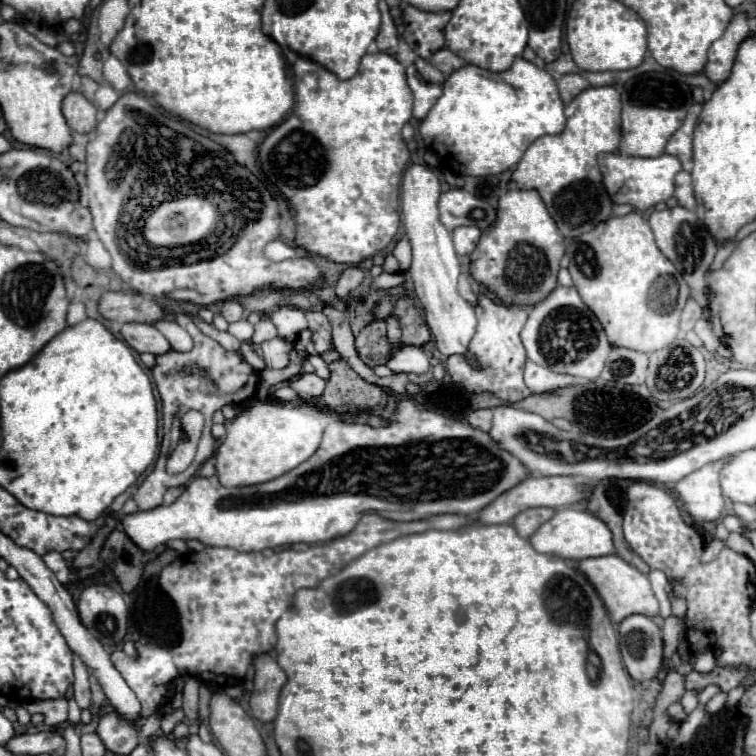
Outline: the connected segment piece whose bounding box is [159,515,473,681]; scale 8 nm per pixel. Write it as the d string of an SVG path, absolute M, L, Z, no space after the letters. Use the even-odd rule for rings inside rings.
M365 515L353 535L313 545L307 551L281 549L267 559L259 553L237 553L233 549L213 549L205 545L201 553L185 553L169 563L159 575L159 585L173 599L181 623L181 643L173 649L173 661L181 673L189 671L203 681L213 681L217 677L241 679L245 677L253 655L267 653L275 647L275 623L291 605L297 589L317 587L325 577L335 575L369 549L401 535L427 529L459 529L461 523L469 521L473 519L461 515L437 515L417 523L389 523L379 515ZM219 573L225 575L223 581L213 579L213 575Z

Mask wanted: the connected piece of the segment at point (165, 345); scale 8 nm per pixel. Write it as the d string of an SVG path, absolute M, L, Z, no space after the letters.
M125 323L119 333L123 341L137 353L149 351L153 355L161 355L171 349L169 341L149 323Z

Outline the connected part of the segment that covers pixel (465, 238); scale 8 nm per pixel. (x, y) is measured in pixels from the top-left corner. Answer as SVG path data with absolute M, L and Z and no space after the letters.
M457 227L453 231L453 245L457 255L471 255L481 239L479 227Z

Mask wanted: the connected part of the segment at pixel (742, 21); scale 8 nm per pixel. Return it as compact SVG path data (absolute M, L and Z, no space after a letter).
M743 13L735 15L731 19L729 27L725 29L723 37L719 37L709 47L707 63L705 63L705 69L703 69L703 73L707 75L709 81L723 83L729 77L733 61L735 61L735 55L737 55L737 47L749 35L751 35L751 31L747 27L747 17Z

